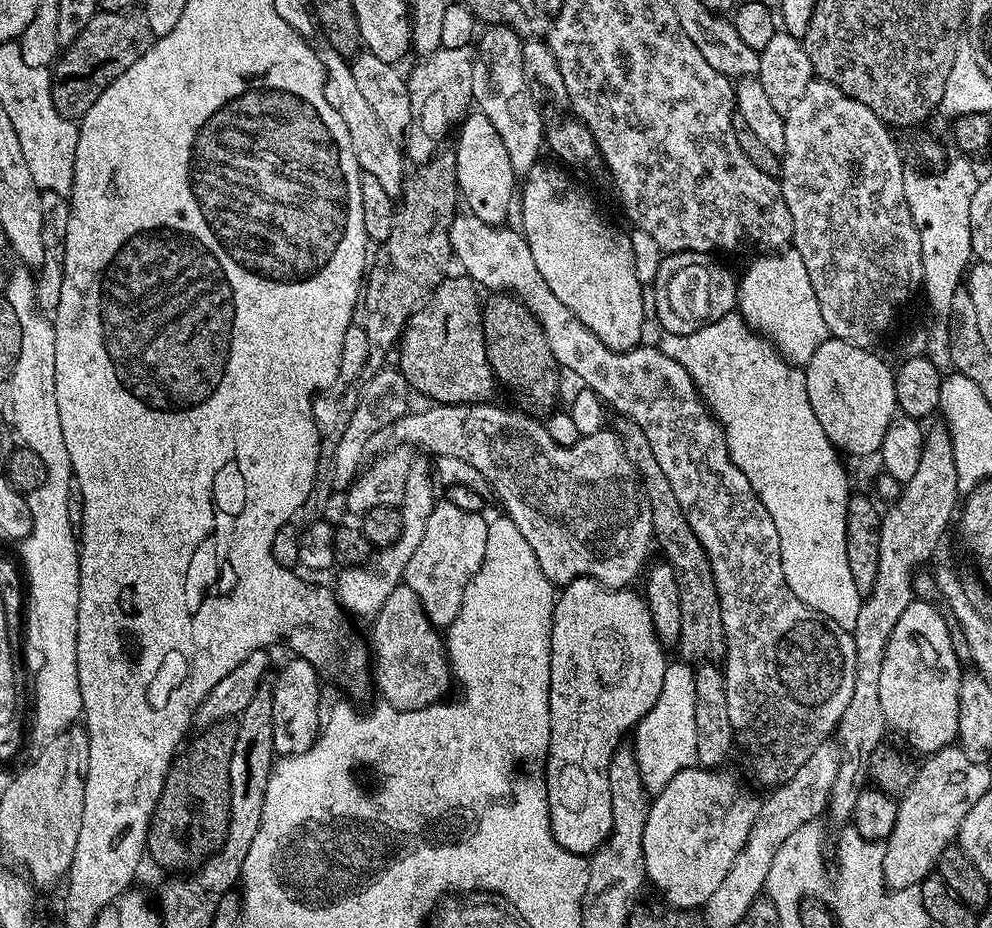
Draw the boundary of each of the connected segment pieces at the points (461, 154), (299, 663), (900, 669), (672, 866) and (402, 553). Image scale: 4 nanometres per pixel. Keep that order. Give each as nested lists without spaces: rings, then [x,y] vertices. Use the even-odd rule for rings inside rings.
[[[478,110],[469,111],[459,125],[460,137],[456,140],[457,186],[463,203],[468,203],[467,211],[474,218],[487,224],[503,225],[512,208],[512,195],[516,192],[518,174],[510,166],[506,155],[506,145],[498,138],[498,130],[490,123],[490,118]]]
[[[292,658],[292,661],[274,676],[272,693],[274,694],[274,753],[277,757],[297,756],[306,754],[310,746],[314,746],[316,737],[320,735],[322,727],[322,712],[320,716],[320,680],[321,673],[316,671],[315,666],[310,662],[299,658]]]
[[[920,598],[906,606],[894,626],[894,634],[890,634],[878,681],[885,725],[923,754],[949,747],[958,737],[958,686],[962,665],[954,654],[953,629],[941,612]]]
[[[693,766],[684,768],[678,774],[674,774],[672,781],[660,792],[655,793],[654,801],[648,805],[648,817],[646,818],[646,830],[642,830],[642,854],[644,855],[644,874],[649,885],[653,884],[658,891],[664,895],[664,900],[668,904],[673,904],[676,910],[700,910],[705,902],[718,890],[718,885],[722,878],[726,878],[726,870],[730,870],[730,865],[734,863],[734,858],[738,858],[738,850],[746,842],[750,834],[750,826],[754,826],[754,818],[760,809],[760,800],[744,784],[739,784],[732,776],[727,776],[724,770],[713,770],[711,768],[701,768]]]
[[[420,462],[413,463],[410,474],[406,474],[406,490],[398,508],[402,525],[400,539],[379,549],[370,561],[371,566],[345,567],[341,571],[344,573],[337,578],[336,584],[334,583],[336,598],[345,613],[353,612],[356,616],[374,618],[378,614],[378,610],[382,610],[382,602],[386,602],[386,598],[390,598],[390,590],[401,587],[406,562],[410,562],[410,558],[414,558],[414,550],[418,550],[418,542],[422,542],[422,534],[426,534],[432,506],[437,499],[435,491],[437,492],[437,489],[434,487],[434,476],[429,465],[427,468]]]

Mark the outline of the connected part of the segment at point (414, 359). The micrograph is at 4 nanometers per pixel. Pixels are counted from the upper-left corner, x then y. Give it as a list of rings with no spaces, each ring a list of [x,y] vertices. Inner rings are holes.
[[[463,274],[449,275],[428,299],[420,305],[408,320],[401,334],[398,351],[400,350],[400,364],[398,370],[403,374],[413,393],[421,392],[425,401],[436,404],[478,404],[493,399],[492,391],[498,388],[496,375],[492,373],[490,362],[486,358],[484,345],[484,322],[482,319],[482,296],[478,285]]]

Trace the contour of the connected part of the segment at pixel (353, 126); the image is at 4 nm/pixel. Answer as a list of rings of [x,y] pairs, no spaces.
[[[329,47],[323,49],[322,59],[326,100],[330,102],[330,106],[334,106],[334,110],[338,110],[342,122],[346,122],[346,130],[350,130],[350,142],[354,142],[354,154],[358,158],[361,173],[378,178],[388,195],[393,198],[399,197],[406,179],[406,171],[404,172],[404,160],[396,149],[397,141],[388,136],[386,130],[382,130],[382,122],[378,122],[370,102],[366,102],[362,90],[358,90],[351,63]]]

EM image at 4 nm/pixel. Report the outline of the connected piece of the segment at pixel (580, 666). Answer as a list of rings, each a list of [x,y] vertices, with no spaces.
[[[578,579],[572,580],[570,583],[563,585],[562,591],[557,595],[556,605],[552,611],[552,629],[550,630],[550,678],[546,682],[546,699],[548,701],[548,721],[550,722],[550,738],[548,739],[548,763],[544,766],[544,781],[546,782],[546,790],[548,791],[548,818],[552,823],[552,833],[554,838],[558,842],[558,846],[562,846],[568,851],[577,852],[581,854],[591,854],[596,851],[597,848],[603,844],[605,838],[610,834],[612,829],[612,807],[610,806],[610,778],[608,777],[608,767],[612,761],[612,754],[621,745],[622,740],[620,736],[624,736],[633,731],[636,725],[639,724],[640,719],[652,709],[658,702],[658,698],[664,694],[664,676],[670,671],[670,664],[664,661],[665,649],[662,647],[659,640],[656,638],[656,631],[652,625],[652,619],[650,618],[650,610],[648,609],[648,601],[639,591],[632,592],[628,588],[605,588],[596,580]]]

